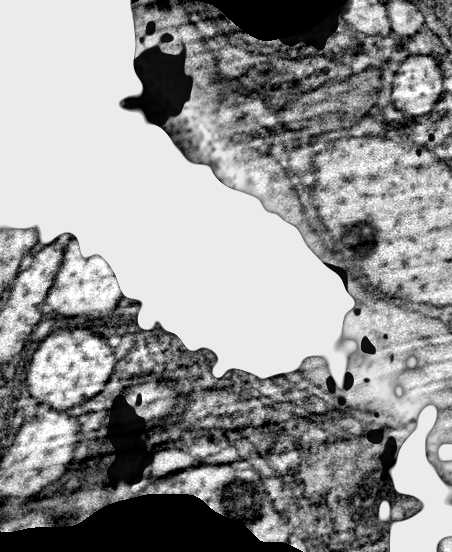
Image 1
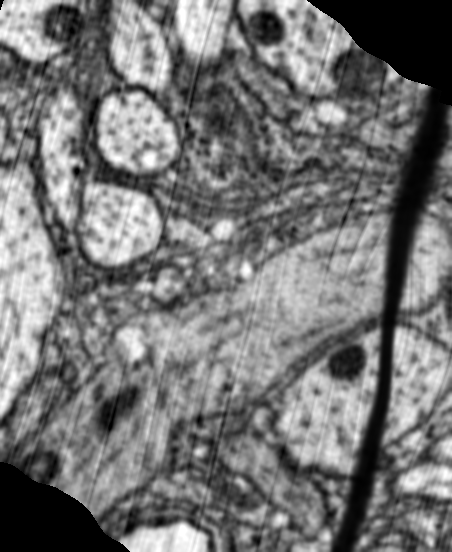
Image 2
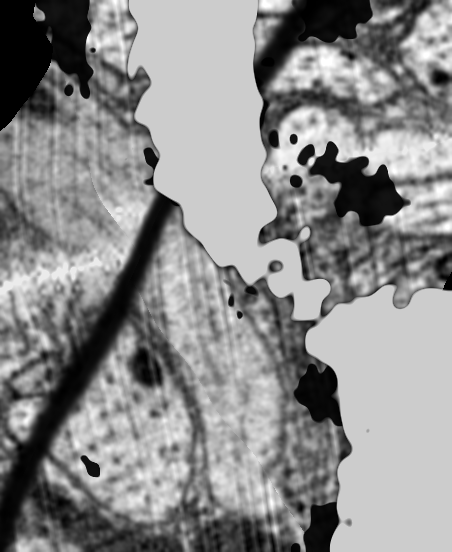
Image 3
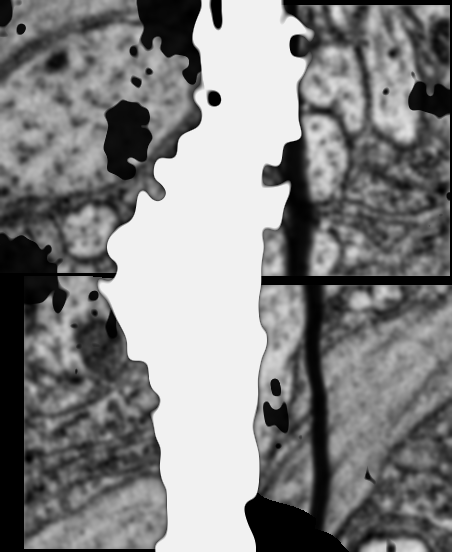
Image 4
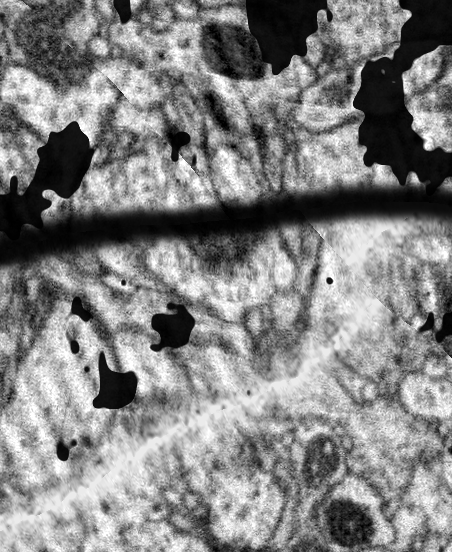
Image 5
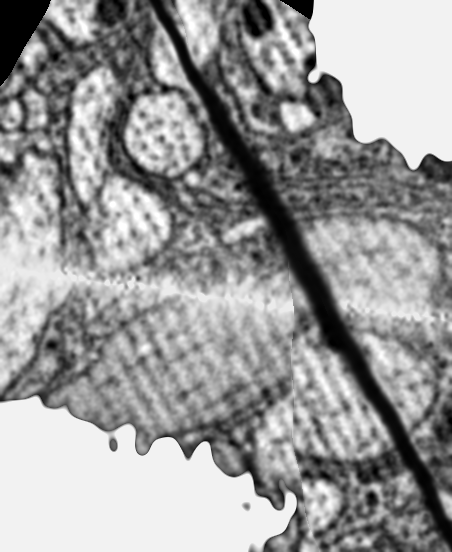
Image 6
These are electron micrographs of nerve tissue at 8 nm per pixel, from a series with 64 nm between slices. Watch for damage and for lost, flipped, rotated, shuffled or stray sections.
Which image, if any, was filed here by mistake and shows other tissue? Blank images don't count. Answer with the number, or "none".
5

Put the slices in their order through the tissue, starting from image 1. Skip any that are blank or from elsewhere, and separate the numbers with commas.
1, 2, 6, 3, 4

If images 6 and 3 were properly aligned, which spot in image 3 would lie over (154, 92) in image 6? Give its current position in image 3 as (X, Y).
(362, 133)

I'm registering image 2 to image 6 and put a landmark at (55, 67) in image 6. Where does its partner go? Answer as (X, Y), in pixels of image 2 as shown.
(20, 84)

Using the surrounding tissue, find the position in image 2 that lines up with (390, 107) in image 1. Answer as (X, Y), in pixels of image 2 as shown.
(338, 503)

